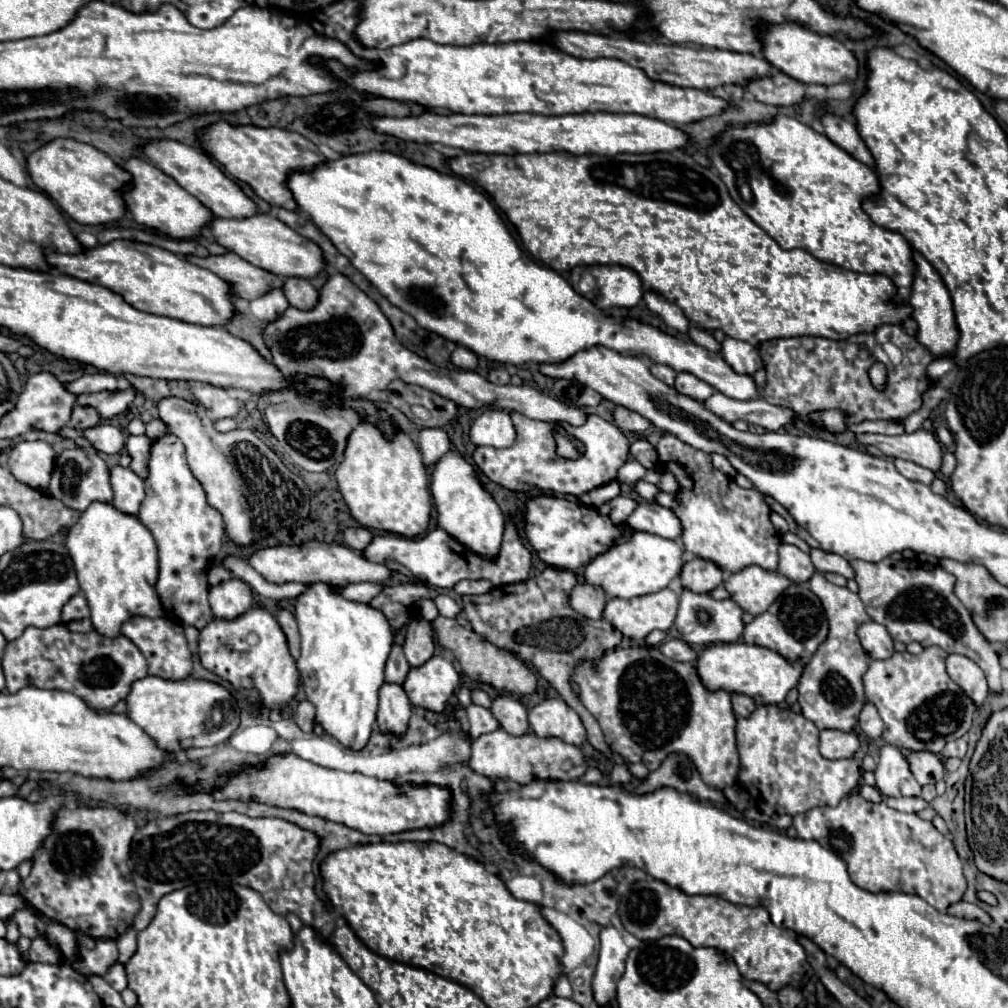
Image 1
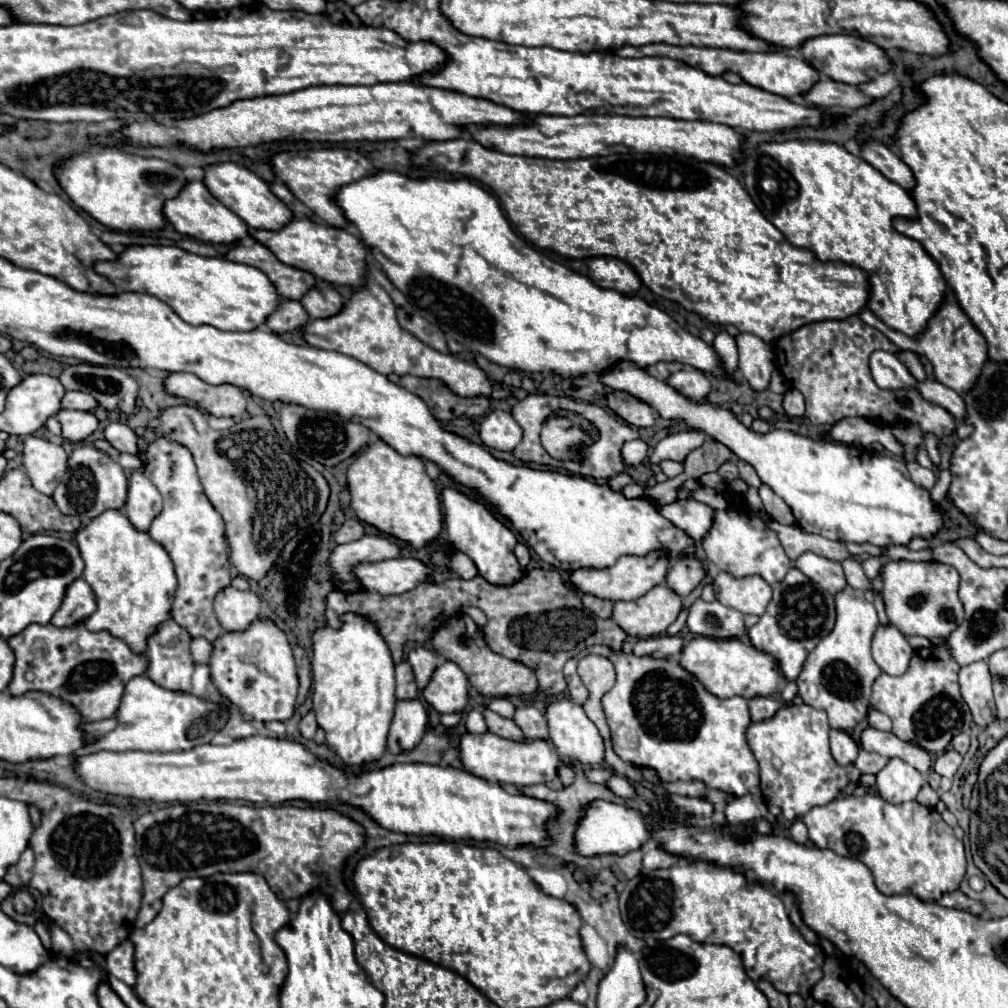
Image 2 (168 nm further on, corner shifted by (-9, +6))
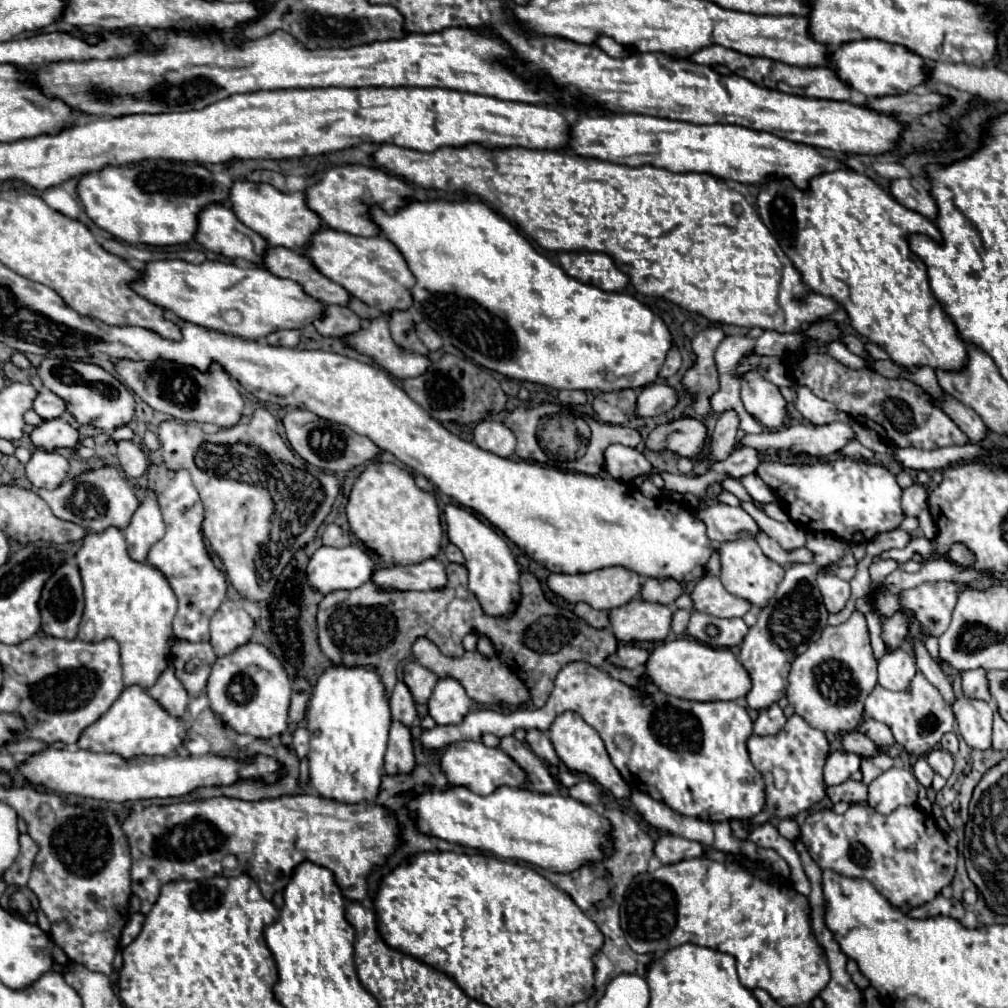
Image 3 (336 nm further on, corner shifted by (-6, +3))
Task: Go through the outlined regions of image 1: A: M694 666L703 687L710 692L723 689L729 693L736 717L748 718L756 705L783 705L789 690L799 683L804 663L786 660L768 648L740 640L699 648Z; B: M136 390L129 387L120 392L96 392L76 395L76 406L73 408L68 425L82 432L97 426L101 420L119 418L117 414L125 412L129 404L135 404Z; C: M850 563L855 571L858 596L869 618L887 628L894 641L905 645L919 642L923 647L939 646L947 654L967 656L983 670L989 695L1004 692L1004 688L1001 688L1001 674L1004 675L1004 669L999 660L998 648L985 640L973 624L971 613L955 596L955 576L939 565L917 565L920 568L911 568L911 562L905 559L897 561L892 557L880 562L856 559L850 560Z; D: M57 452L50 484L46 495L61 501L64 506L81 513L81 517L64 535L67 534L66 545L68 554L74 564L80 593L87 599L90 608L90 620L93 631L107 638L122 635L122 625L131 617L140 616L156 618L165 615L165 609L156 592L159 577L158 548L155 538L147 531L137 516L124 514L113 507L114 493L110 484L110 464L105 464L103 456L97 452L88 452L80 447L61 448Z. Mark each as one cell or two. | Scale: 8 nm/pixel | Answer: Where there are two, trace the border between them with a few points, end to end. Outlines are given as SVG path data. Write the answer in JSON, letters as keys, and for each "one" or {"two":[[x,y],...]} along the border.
{"A":{"two":[[730,695],[732,693],[743,693],[748,695],[756,704]]},"B":{"two":[[76,405],[91,407],[101,419]]},"C":"one","D":{"two":[[111,503],[95,501],[81,513]]}}

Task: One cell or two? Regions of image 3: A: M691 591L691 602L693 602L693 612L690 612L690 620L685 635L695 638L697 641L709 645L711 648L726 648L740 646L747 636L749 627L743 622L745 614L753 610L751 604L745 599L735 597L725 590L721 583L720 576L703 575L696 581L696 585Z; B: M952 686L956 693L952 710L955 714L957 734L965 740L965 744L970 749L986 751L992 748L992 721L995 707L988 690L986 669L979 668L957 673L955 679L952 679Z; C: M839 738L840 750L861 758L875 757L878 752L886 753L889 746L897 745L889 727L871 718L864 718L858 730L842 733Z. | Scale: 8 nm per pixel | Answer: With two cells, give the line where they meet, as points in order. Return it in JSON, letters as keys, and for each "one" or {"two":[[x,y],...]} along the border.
{"A":{"two":[[693,610],[707,612],[715,616],[741,618]]},"B":{"two":[[960,673],[960,690],[965,696],[992,704]]},"C":{"two":[[857,730],[862,732],[879,751]]}}

